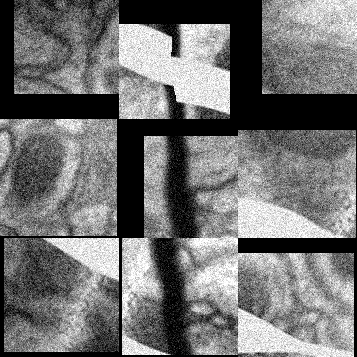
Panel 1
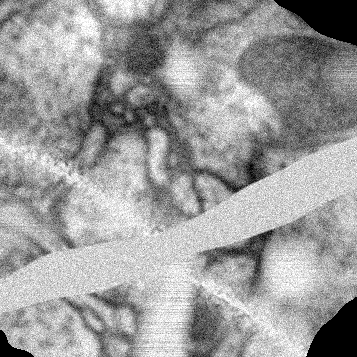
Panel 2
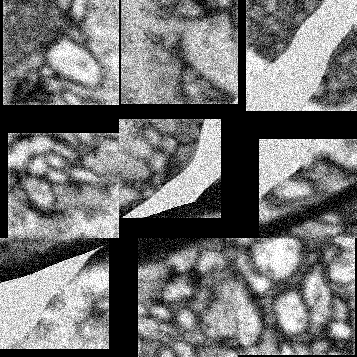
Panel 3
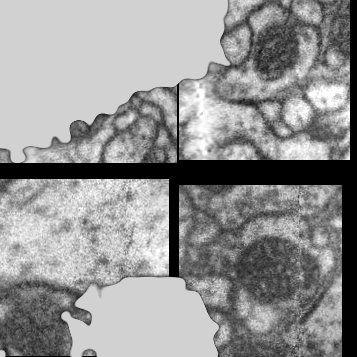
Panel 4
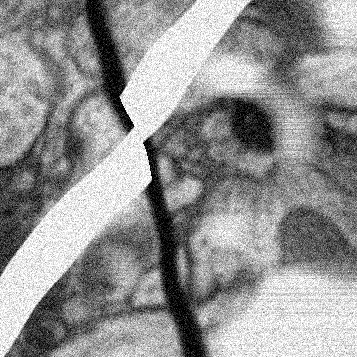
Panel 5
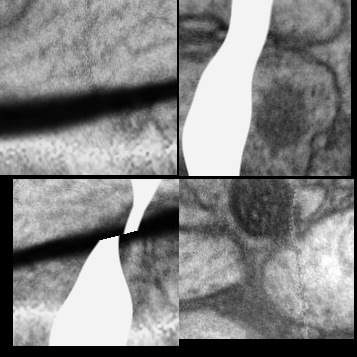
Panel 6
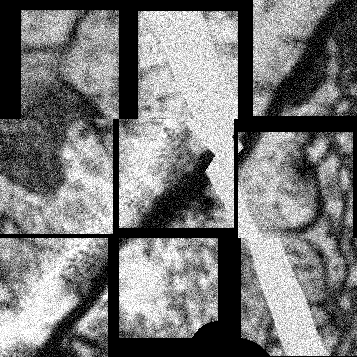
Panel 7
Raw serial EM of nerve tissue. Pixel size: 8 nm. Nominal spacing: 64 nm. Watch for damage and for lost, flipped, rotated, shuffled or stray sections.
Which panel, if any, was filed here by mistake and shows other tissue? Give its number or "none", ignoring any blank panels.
3

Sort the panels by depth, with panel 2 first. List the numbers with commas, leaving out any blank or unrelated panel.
2, 7, 5, 6, 1, 4

